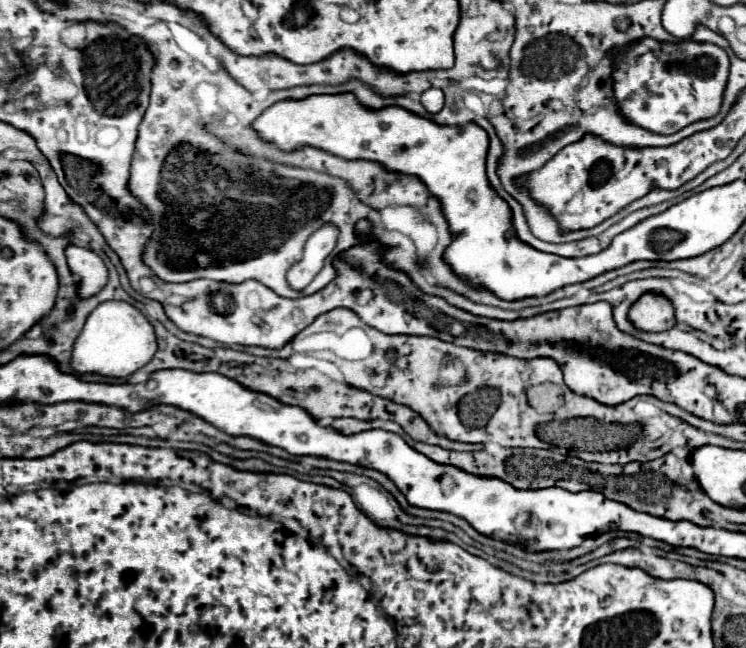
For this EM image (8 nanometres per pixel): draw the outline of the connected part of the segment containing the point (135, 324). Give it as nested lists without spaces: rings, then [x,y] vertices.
[[[105,302],[93,310],[93,318],[87,322],[75,342],[71,366],[75,372],[95,372],[103,376],[123,378],[143,368],[155,354],[157,340],[149,320],[127,302]]]

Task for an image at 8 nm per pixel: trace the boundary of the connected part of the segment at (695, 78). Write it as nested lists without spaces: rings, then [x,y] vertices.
[[[643,38],[633,46],[625,48],[617,58],[617,70],[613,72],[615,80],[615,100],[619,102],[621,114],[651,132],[657,134],[675,134],[681,128],[713,118],[723,104],[723,90],[727,88],[729,74],[729,56],[723,48],[715,44],[701,44],[695,40],[679,40],[679,42],[657,42],[653,38]]]

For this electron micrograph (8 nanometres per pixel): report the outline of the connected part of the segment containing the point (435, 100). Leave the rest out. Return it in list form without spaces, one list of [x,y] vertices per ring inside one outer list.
[[[429,88],[421,94],[421,104],[425,106],[427,112],[435,114],[443,108],[443,92],[439,88]]]

